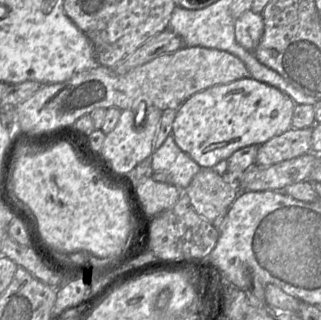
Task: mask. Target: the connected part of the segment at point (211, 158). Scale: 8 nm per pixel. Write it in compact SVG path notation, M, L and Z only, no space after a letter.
M245 77L195 93L178 108L171 135L201 168L218 169L238 149L261 145L289 130L296 103L281 90Z

